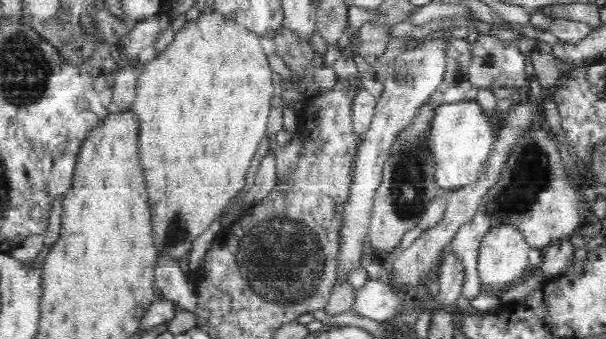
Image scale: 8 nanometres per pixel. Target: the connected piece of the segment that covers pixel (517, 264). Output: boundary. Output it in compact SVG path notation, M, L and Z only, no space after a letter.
M500 220L484 235L478 251L478 274L484 285L498 292L522 276L528 267L530 245L518 224Z

